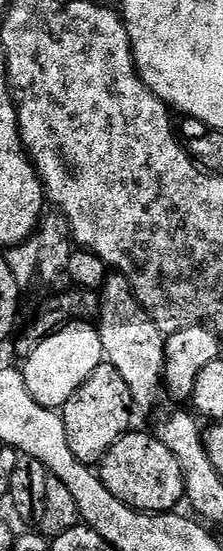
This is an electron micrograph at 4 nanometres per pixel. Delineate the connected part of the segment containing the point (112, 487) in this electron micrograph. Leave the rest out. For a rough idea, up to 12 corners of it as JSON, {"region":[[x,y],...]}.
{"region":[[130,431],[99,463],[103,484],[141,513],[185,498],[174,454]]}

